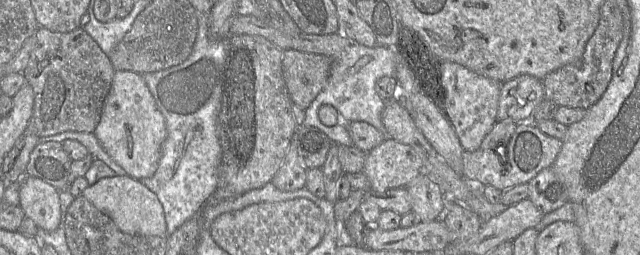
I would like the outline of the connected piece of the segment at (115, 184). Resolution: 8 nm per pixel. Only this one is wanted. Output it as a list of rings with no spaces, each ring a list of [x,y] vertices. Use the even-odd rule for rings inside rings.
[[[128,175],[103,178],[86,188],[82,196],[126,234],[167,238],[163,207],[157,196],[139,180]]]

